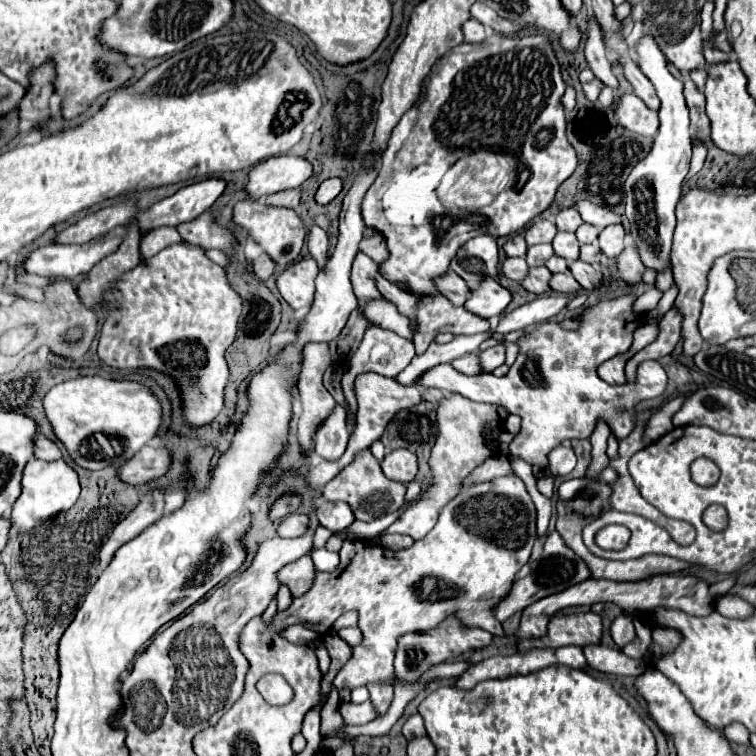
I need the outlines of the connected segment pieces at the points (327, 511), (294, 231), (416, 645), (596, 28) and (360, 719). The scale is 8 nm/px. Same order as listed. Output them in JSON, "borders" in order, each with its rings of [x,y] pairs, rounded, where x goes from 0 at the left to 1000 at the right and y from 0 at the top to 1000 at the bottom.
{"borders":[[[[425,663],[419,668],[417,681],[419,681],[422,692],[430,694],[440,705],[446,705],[451,700],[459,700],[470,689],[470,681],[467,681],[464,671],[459,665],[454,665],[454,663],[443,663],[443,665]]],[[[321,263],[311,271],[308,295],[316,298],[316,300],[324,300],[329,306],[329,311],[351,329],[351,335],[358,337],[358,343],[364,343],[366,356],[377,356],[398,335],[398,327],[401,327],[401,319],[403,319],[403,303],[401,303],[396,284],[388,276],[358,274],[358,271],[335,266],[335,263]]],[[[602,816],[586,821],[575,835],[565,837],[536,837],[525,848],[525,861],[522,861],[522,893],[528,901],[536,903],[549,903],[562,888],[567,888],[573,880],[581,880],[591,874],[594,869],[604,869],[620,858],[631,856],[644,856],[649,853],[652,840],[647,843],[644,835],[639,832],[615,832]]],[[[779,22],[779,38],[776,38],[776,54],[774,54],[774,78],[776,78],[776,86],[787,97],[790,104],[795,104],[800,112],[816,118],[819,107],[811,99],[808,83],[803,78],[803,62],[798,54],[798,38],[787,22]]],[[[483,927],[478,933],[454,930],[451,933],[451,946],[454,946],[459,959],[483,959],[483,956],[488,956],[488,954],[493,954],[499,948],[496,938],[491,935],[491,927]]]]}

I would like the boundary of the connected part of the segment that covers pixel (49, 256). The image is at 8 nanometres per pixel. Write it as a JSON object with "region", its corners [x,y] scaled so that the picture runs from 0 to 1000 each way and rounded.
{"region":[[[152,303],[152,306],[144,306],[142,311],[136,313],[128,313],[112,324],[60,324],[60,327],[49,327],[44,329],[33,345],[25,351],[30,358],[36,361],[46,361],[46,364],[54,364],[54,366],[91,366],[91,369],[99,369],[104,364],[112,364],[131,343],[142,340],[147,332],[152,332],[152,327],[160,321],[163,316],[163,303]]]}

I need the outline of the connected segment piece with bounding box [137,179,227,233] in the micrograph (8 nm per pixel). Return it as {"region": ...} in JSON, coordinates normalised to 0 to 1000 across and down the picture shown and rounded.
{"region":[[[269,237],[247,247],[239,247],[231,258],[208,266],[192,282],[184,282],[181,287],[184,306],[197,308],[200,303],[213,298],[231,300],[234,295],[258,290],[292,261],[298,245],[300,242],[295,237]]]}

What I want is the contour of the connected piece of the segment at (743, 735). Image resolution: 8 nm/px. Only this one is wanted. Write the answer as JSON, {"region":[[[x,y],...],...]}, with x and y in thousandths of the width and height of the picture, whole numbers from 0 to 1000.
{"region":[[[964,956],[964,962],[959,962],[956,970],[959,970],[959,975],[964,980],[980,983],[980,985],[991,985],[991,967],[980,956]]]}

